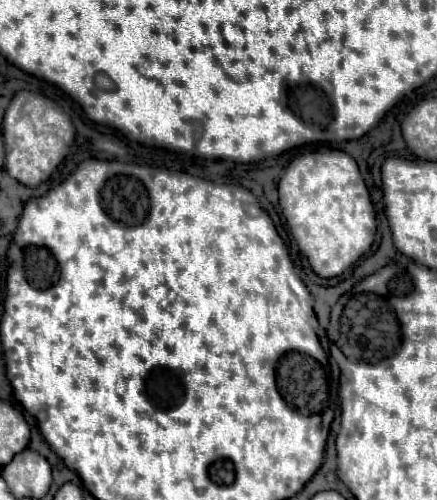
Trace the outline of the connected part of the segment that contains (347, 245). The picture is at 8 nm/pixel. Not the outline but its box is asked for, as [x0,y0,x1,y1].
[278,148,376,276]

